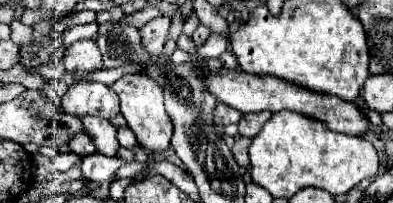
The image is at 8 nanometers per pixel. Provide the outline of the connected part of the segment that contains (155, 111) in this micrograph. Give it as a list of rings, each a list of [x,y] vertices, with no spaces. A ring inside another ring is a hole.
[[[136,74],[136,76],[126,76],[118,82],[112,84],[120,98],[120,110],[122,116],[126,118],[128,126],[138,138],[138,144],[148,148],[152,154],[154,152],[164,152],[170,146],[172,138],[172,120],[164,110],[164,92],[158,86],[158,82],[146,74]],[[136,90],[136,92],[134,92]]]

